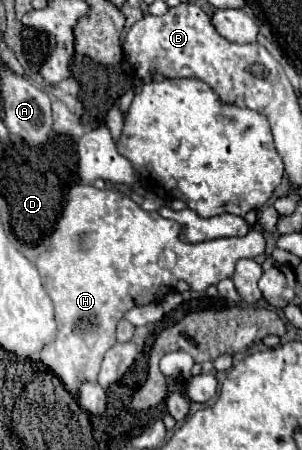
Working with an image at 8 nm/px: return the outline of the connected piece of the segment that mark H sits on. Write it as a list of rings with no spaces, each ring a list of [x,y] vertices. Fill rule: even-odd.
[[[74,184],[70,188],[68,202],[50,238],[50,250],[56,252],[56,258],[38,262],[44,288],[54,302],[58,322],[56,338],[40,350],[40,360],[62,380],[68,392],[78,394],[84,382],[96,384],[102,358],[116,344],[116,324],[130,308],[162,302],[164,296],[176,288],[178,280],[186,280],[192,290],[202,292],[208,286],[230,278],[236,260],[256,258],[264,252],[262,232],[254,232],[254,228],[242,238],[216,238],[200,244],[182,242],[178,232],[178,222],[166,220],[158,212],[144,212],[136,202],[120,196],[116,190],[98,190],[84,184]]]

